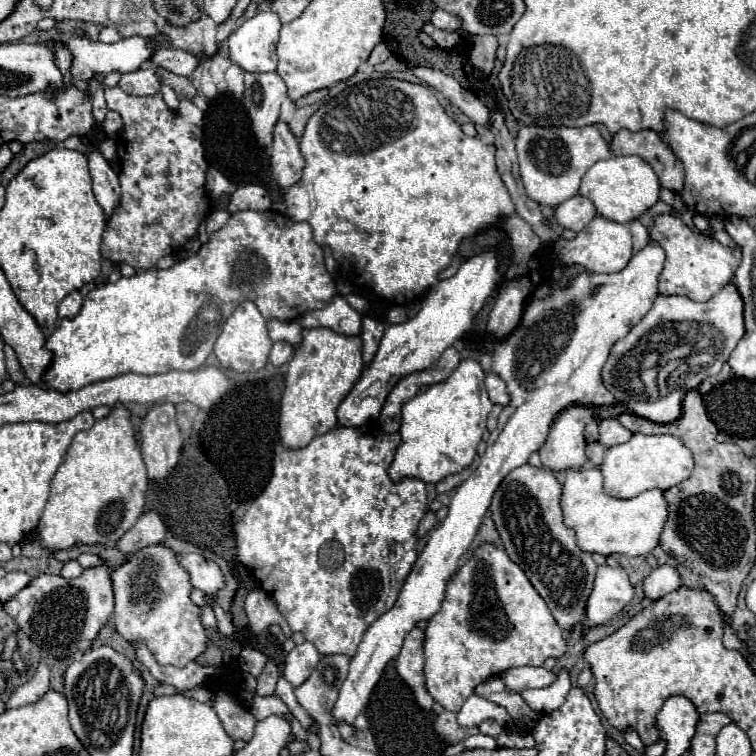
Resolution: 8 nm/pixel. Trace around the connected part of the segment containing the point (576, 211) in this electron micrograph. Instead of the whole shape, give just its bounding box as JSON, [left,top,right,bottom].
[554,195,596,231]

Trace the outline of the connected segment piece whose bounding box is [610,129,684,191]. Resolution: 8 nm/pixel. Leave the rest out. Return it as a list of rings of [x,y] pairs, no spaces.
[[[622,129],[612,135],[610,149],[614,155],[638,155],[658,175],[658,181],[662,187],[670,191],[680,191],[684,185],[684,167],[674,157],[670,147],[658,139],[656,131],[644,129],[644,131],[628,131]]]

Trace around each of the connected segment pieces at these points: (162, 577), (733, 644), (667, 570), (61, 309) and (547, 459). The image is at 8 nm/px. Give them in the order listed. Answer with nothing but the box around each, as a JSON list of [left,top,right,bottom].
[[110,543,210,667],[724,625,746,651],[644,565,682,599],[58,291,82,319],[538,405,594,471]]

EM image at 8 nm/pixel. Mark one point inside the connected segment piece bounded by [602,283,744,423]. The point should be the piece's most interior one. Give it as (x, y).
(683, 341)

